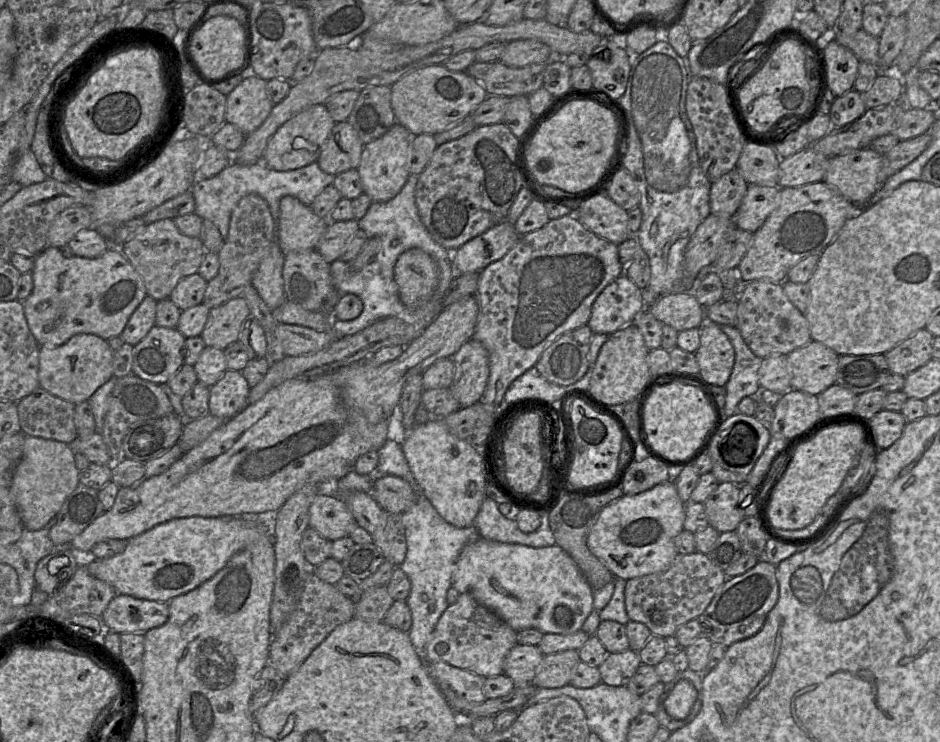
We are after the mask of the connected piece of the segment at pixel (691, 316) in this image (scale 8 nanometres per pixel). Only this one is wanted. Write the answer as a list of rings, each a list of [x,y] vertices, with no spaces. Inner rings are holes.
[[[671,292],[660,296],[646,306],[657,320],[673,327],[678,332],[700,328],[705,319],[705,308],[692,292]]]

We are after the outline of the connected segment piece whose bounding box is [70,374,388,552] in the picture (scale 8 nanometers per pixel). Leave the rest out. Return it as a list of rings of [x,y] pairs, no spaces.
[[[330,374],[287,379],[227,419],[165,472],[145,477],[133,486],[120,487],[113,506],[104,510],[70,545],[80,552],[90,552],[95,544],[103,540],[129,540],[176,518],[274,515],[293,493],[305,485],[320,485],[323,490],[328,490],[330,484],[353,470],[360,455],[370,450],[378,451],[387,436],[388,421],[371,424],[361,414],[349,410],[342,403]]]

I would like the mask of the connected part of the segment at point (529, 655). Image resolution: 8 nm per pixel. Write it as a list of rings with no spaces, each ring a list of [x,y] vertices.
[[[515,645],[504,661],[504,673],[515,684],[531,684],[544,654],[533,645]]]

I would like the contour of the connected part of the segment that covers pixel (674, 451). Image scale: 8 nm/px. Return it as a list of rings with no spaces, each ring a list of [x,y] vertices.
[[[672,381],[655,386],[643,403],[642,424],[648,444],[667,458],[689,456],[701,443],[714,421],[714,413],[702,391],[692,385]]]

